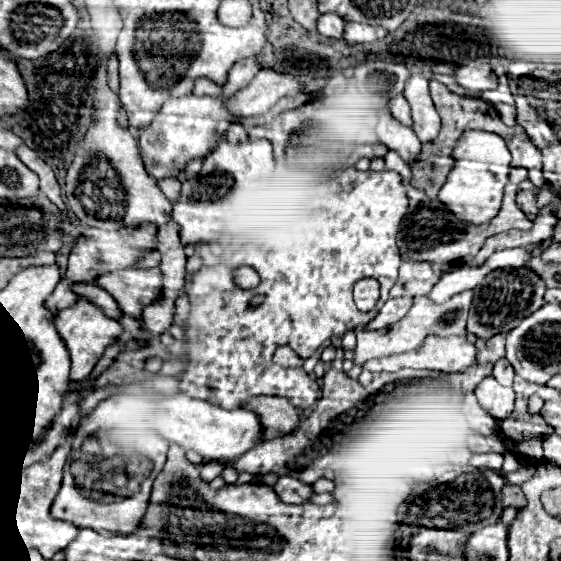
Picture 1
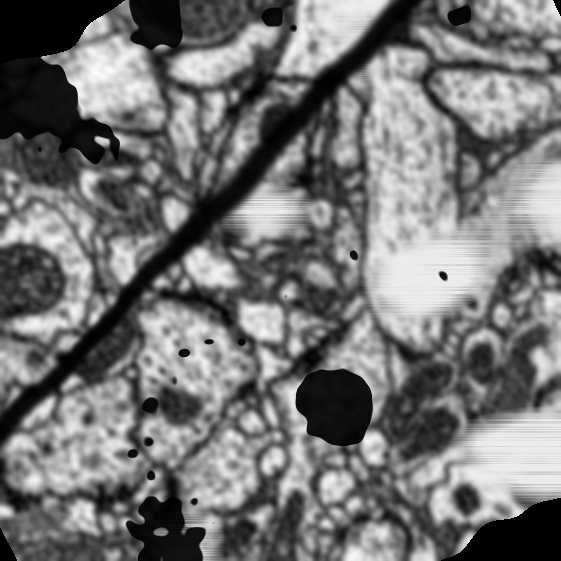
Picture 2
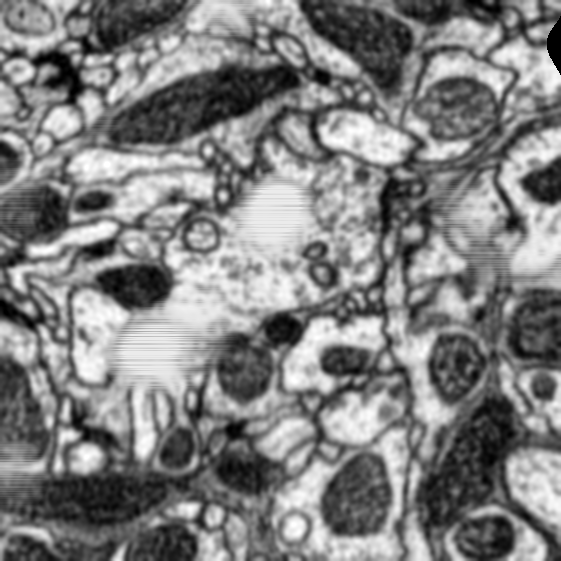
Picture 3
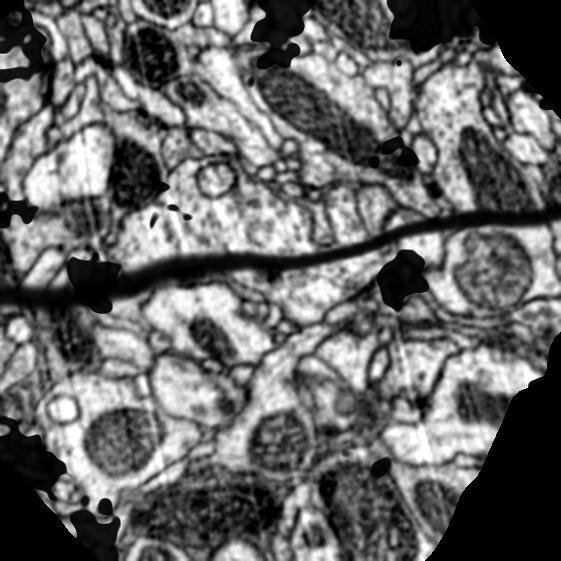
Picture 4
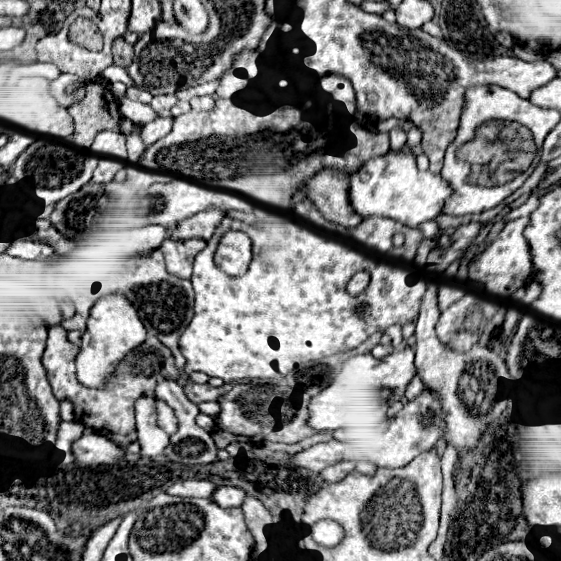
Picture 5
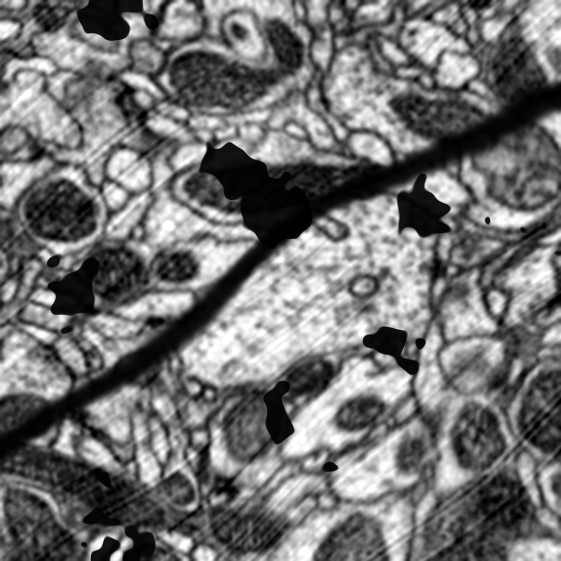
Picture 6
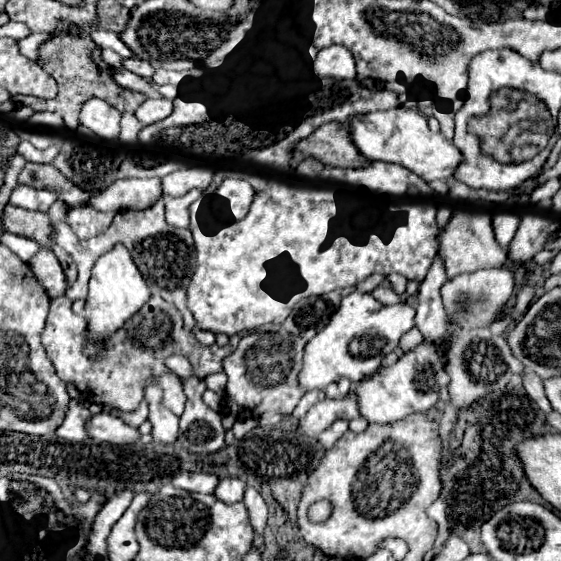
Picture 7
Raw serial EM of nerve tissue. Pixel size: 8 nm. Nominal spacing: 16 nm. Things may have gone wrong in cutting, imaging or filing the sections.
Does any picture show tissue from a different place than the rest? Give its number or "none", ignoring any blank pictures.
2

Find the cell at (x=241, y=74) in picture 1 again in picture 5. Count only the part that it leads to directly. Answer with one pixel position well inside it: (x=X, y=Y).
(x=337, y=472)

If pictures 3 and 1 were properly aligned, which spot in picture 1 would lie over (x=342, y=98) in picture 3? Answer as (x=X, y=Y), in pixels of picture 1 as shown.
(x=234, y=466)

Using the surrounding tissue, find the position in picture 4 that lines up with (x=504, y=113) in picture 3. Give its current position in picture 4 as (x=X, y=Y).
(x=515, y=313)

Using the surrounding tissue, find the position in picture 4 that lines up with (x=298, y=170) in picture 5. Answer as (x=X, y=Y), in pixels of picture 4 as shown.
(x=363, y=169)

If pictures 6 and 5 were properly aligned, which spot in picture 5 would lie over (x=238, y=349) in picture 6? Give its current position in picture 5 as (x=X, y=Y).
(x=241, y=351)

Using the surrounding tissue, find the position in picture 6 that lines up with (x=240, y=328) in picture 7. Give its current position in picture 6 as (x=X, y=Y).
(x=227, y=383)

